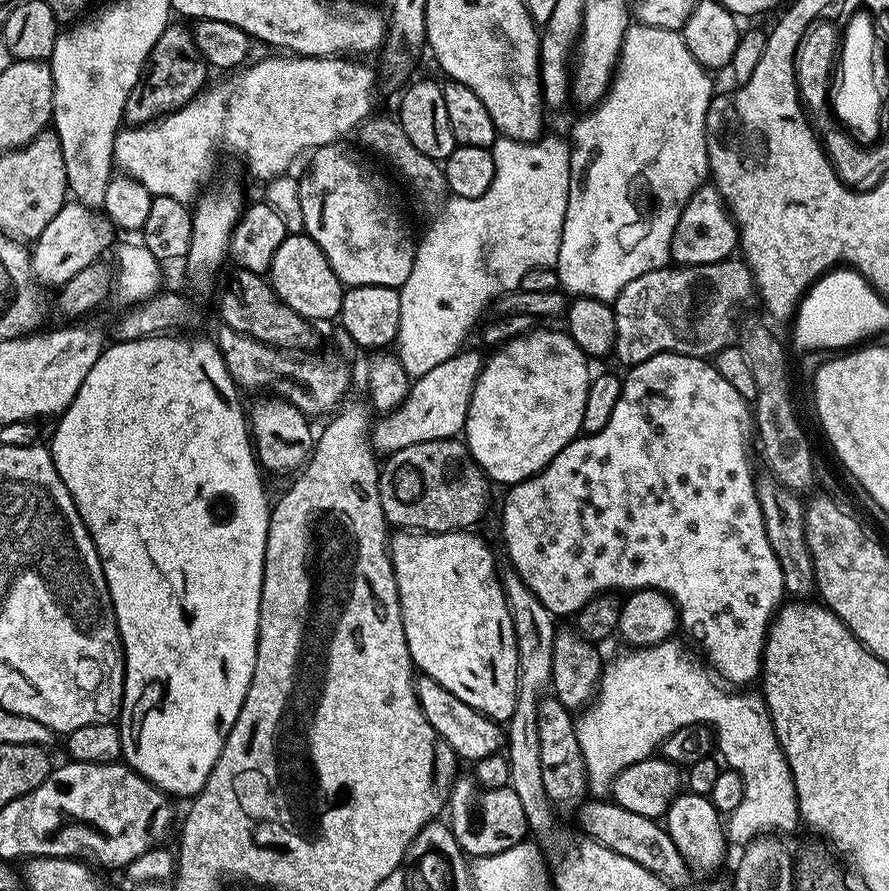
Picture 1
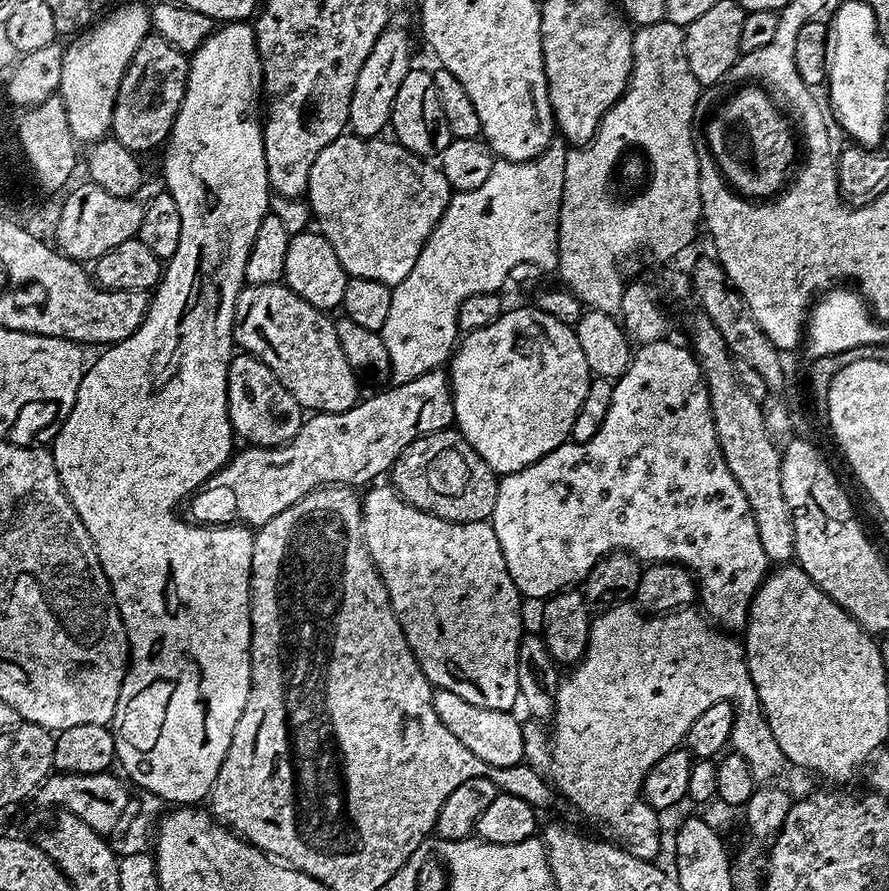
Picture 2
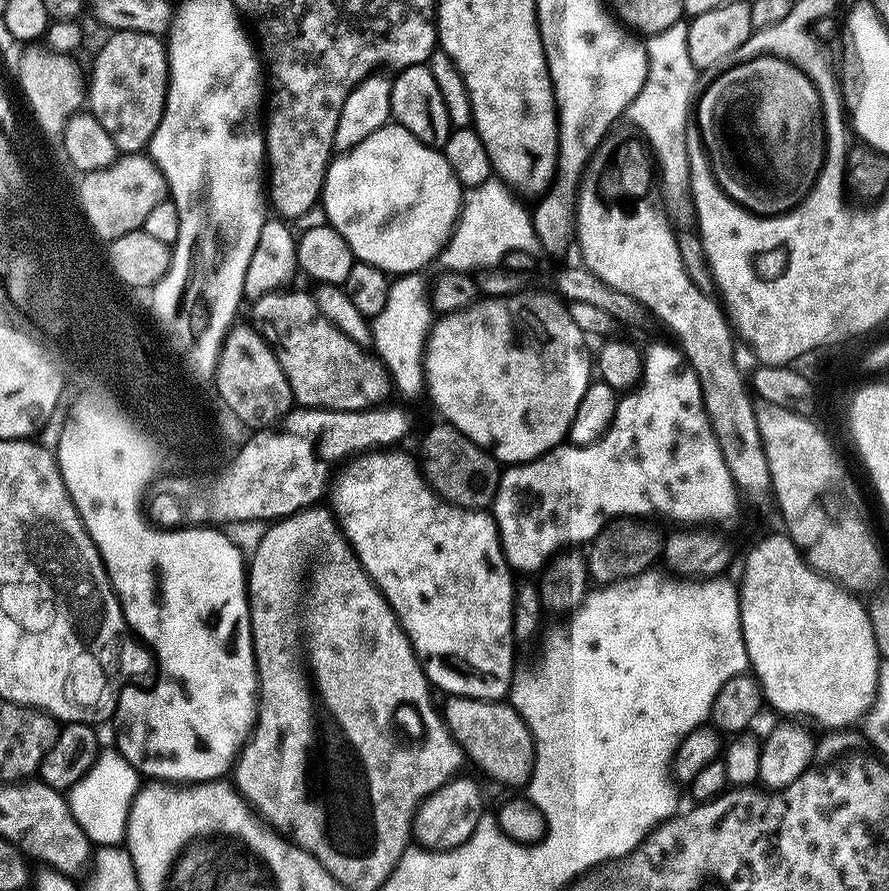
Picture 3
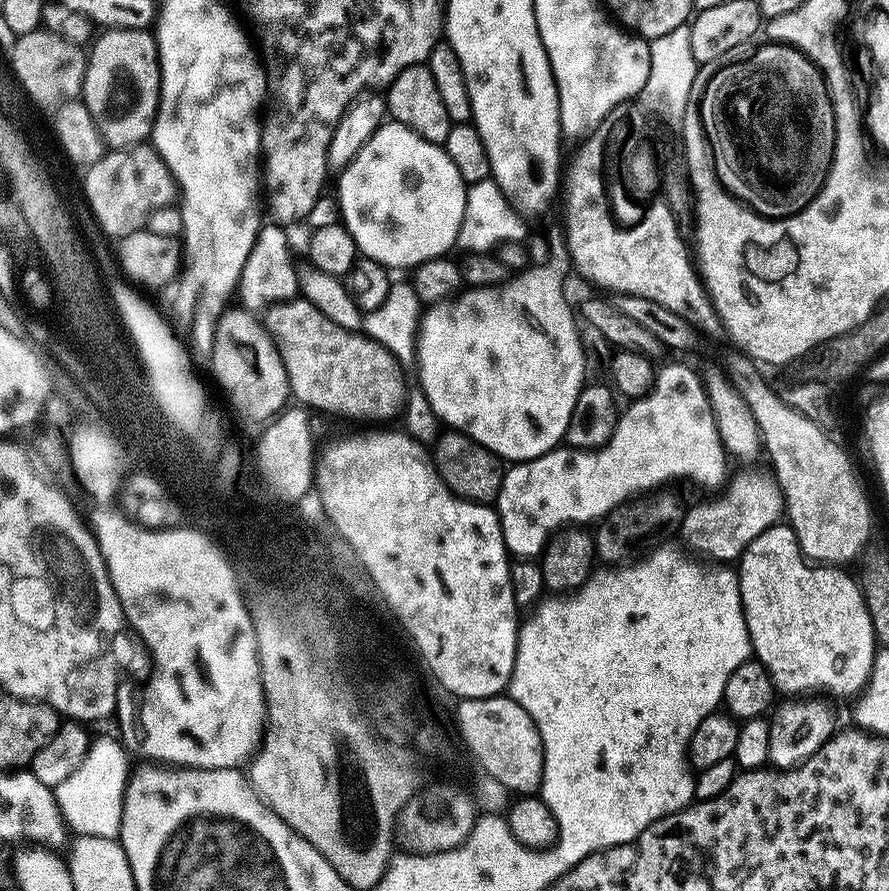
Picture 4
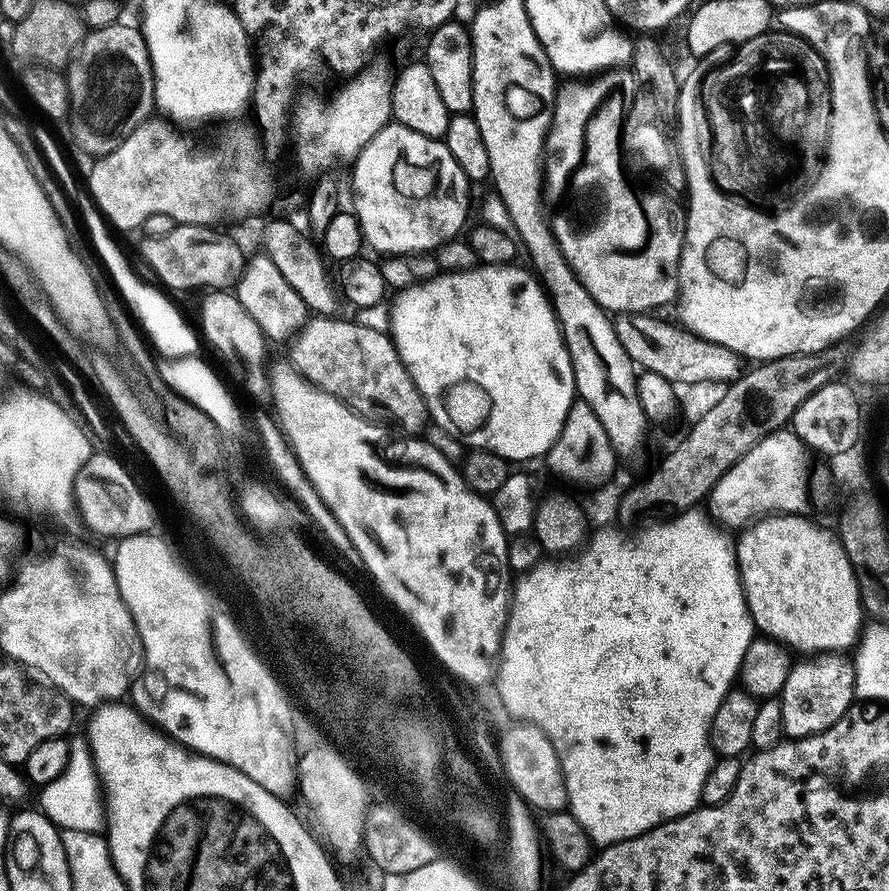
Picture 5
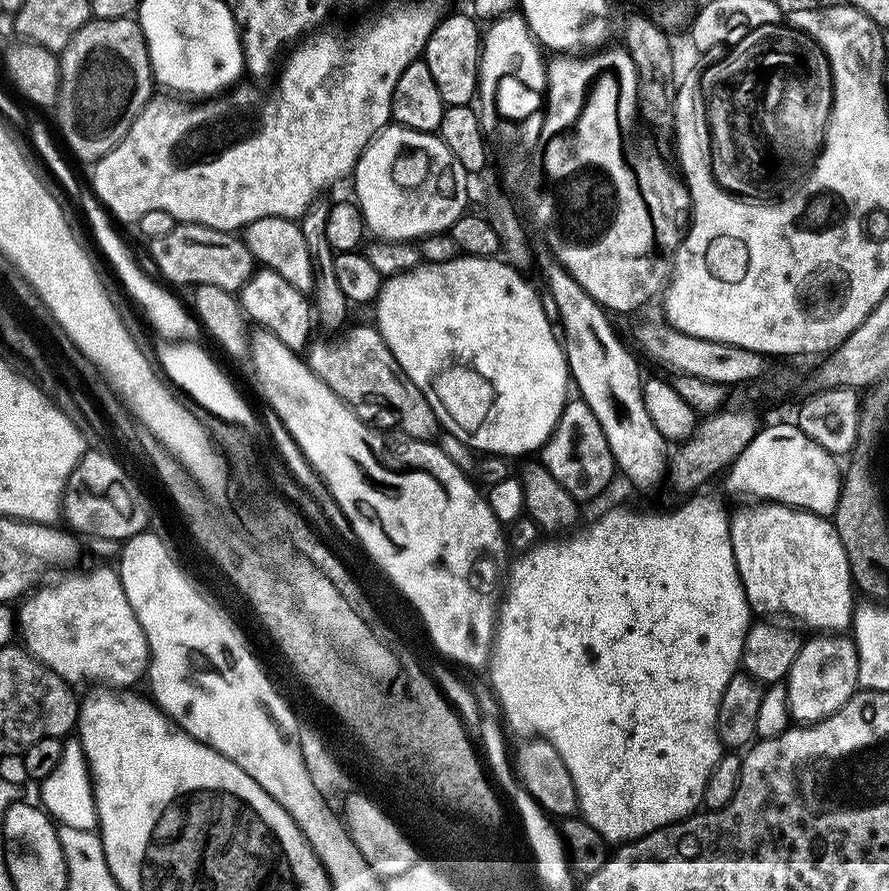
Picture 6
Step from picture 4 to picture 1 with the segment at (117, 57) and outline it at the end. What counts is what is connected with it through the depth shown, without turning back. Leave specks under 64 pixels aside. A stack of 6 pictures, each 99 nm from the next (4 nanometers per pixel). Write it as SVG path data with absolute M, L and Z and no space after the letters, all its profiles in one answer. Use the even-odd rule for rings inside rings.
M180 22L169 23L162 38L154 42L154 50L150 50L142 66L142 74L134 90L130 90L130 98L126 98L123 119L125 125L148 124L162 116L169 116L171 112L186 106L195 96L200 95L202 89L209 83L210 65L198 50L196 39L192 37L187 27L184 29L182 25L176 23Z

